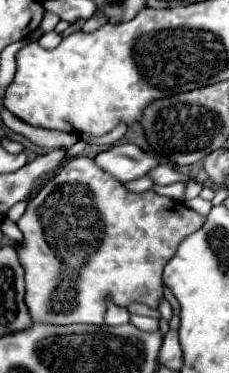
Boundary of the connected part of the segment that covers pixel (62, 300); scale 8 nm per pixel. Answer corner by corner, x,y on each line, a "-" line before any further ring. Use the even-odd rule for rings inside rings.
78,156
78,158
72,158
62,170
60,174
56,174
54,178
50,178
42,190
28,202
28,208
24,212
24,216
18,220
18,228
22,230
24,238
22,242
16,244
16,252
18,252
18,258
26,270
26,304
28,304
28,310
32,314
32,320
34,322
50,322
50,324
104,324
104,314
106,314
106,294
112,296
114,304
118,306
128,306
132,302
142,302
150,308
158,308
160,300
164,298
164,284
162,284
162,270
166,266
166,262
176,254
178,250
178,244
188,236
200,230
202,224
204,224
204,216
200,216
198,212
190,210
186,204
182,202
176,202
174,206
174,200
166,198
166,196
158,196
154,194
152,190
150,192
144,192
144,194
134,194
130,192
122,182
118,182
116,178
112,178
110,174
106,174
104,170
101,170
90,158
84,158
84,156

